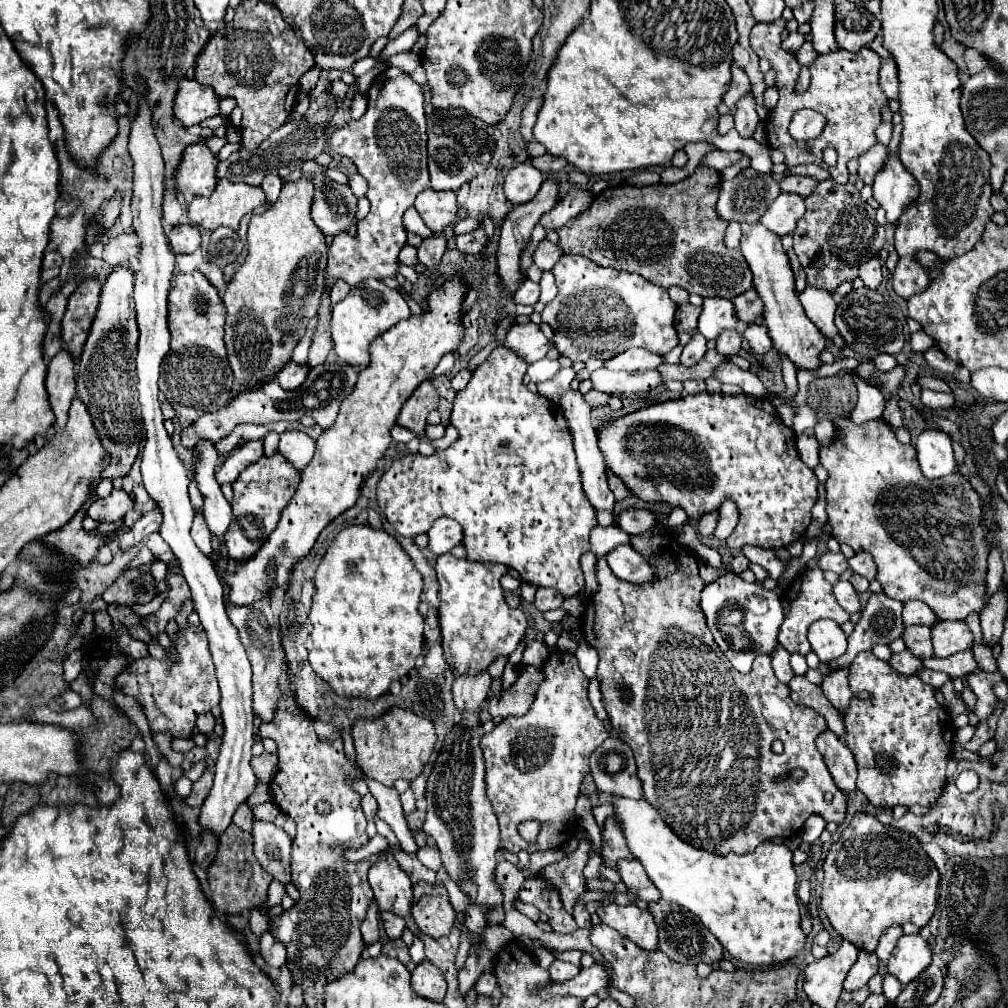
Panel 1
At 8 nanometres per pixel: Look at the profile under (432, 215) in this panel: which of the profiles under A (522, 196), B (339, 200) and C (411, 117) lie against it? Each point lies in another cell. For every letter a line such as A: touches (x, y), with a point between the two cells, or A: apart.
A: apart
B: apart
C: touches (418, 194)

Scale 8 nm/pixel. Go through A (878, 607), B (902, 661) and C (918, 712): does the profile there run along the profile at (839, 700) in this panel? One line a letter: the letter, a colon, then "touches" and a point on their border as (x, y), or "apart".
A: touches (838, 666)
B: apart
C: touches (850, 689)

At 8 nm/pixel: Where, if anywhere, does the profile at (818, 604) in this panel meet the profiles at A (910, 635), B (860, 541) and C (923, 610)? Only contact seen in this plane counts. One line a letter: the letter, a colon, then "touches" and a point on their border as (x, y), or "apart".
A: apart
B: apart
C: apart

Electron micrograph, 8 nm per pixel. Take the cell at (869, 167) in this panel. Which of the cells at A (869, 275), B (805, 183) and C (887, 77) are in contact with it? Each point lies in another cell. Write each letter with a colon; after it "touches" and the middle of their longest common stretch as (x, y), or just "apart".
A: apart
B: apart
C: apart

